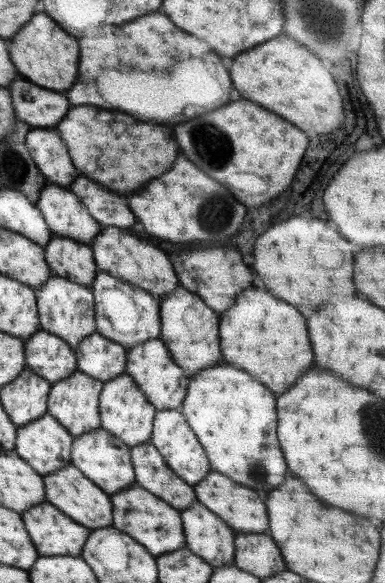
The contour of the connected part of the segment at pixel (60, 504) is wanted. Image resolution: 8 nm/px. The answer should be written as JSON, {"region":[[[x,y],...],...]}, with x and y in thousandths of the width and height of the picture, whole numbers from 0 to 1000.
{"region":[[[171,798],[140,810],[114,816],[114,840],[119,840],[119,861],[130,861],[140,871],[182,885],[197,899],[213,899],[218,906],[270,906],[291,899],[291,868],[286,854],[260,844],[239,825],[226,823],[210,810],[187,798]]]}

